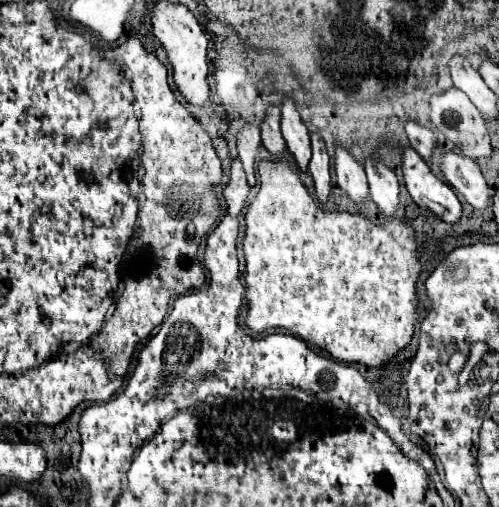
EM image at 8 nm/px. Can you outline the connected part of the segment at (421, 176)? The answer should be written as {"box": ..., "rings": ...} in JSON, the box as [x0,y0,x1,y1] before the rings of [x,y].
{"box":[402,147,462,221],"rings":[[[404,147],[402,151],[402,175],[410,197],[424,209],[432,209],[434,203],[442,205],[446,221],[458,221],[462,207],[452,187],[438,179],[426,165],[426,161],[412,149]]]}

